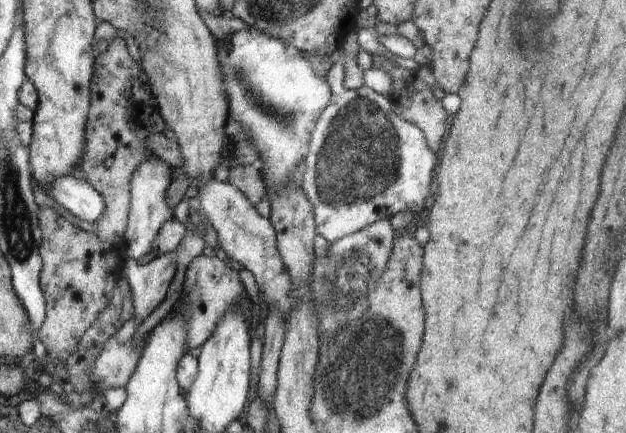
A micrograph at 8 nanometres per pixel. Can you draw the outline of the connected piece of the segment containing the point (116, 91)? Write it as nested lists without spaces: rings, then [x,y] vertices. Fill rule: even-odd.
[[[117,37],[113,39],[113,41],[108,42],[108,47],[105,51],[97,52],[97,55],[94,58],[93,63],[93,77],[91,77],[90,89],[90,105],[89,105],[89,113],[87,113],[87,123],[85,123],[85,149],[83,149],[83,157],[81,157],[81,161],[79,161],[79,168],[81,171],[85,173],[85,179],[89,185],[93,185],[95,189],[99,190],[99,193],[103,195],[103,201],[105,201],[105,211],[103,211],[103,215],[101,215],[101,219],[99,221],[95,221],[93,223],[96,226],[96,230],[93,231],[83,231],[83,235],[79,237],[81,241],[65,241],[67,239],[67,233],[59,227],[59,225],[49,225],[47,227],[47,237],[49,237],[49,241],[41,241],[41,247],[39,249],[39,255],[41,256],[41,261],[43,264],[39,283],[41,283],[41,291],[43,291],[43,297],[45,297],[45,321],[43,321],[43,325],[41,325],[41,329],[39,329],[39,333],[37,334],[37,339],[41,340],[41,343],[46,347],[46,353],[50,355],[50,357],[59,363],[65,363],[66,359],[76,350],[77,344],[79,340],[82,338],[82,335],[93,325],[94,321],[97,319],[98,315],[104,310],[107,309],[107,306],[111,305],[111,297],[113,297],[113,289],[115,288],[117,281],[123,276],[123,267],[126,262],[125,256],[126,253],[126,239],[125,239],[125,229],[127,229],[127,221],[129,215],[129,199],[131,194],[129,193],[129,189],[131,189],[131,177],[133,177],[133,173],[135,173],[135,169],[137,169],[137,164],[142,161],[147,161],[149,157],[153,156],[151,151],[147,151],[145,149],[145,141],[153,135],[153,133],[162,132],[166,127],[166,123],[163,121],[161,117],[160,111],[158,110],[158,105],[155,102],[155,99],[151,99],[151,95],[147,93],[147,89],[145,85],[143,85],[143,81],[141,81],[141,66],[129,53],[127,52],[127,45],[125,41],[121,37]]]

